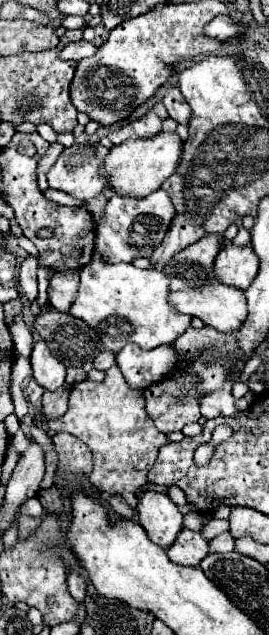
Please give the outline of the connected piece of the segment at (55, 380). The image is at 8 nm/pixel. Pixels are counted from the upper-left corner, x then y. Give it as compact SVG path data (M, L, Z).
M39 340L33 346L33 354L31 354L31 366L33 366L33 378L47 390L55 390L65 382L65 364L61 364L61 360L57 360L47 342Z

